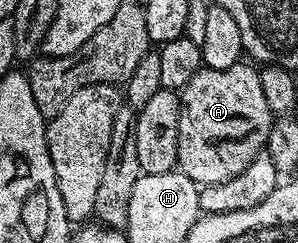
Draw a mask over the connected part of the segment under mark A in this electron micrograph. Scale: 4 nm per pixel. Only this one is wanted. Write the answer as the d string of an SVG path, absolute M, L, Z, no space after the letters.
M241 62L235 64L234 66L228 67L227 70L214 70L213 68L201 67L200 72L194 74L194 78L190 78L190 82L186 82L184 88L179 89L180 117L178 118L178 158L176 159L176 168L182 174L186 174L186 178L190 178L198 186L221 184L230 178L234 178L242 170L246 170L246 166L259 152L265 151L274 113L270 110L270 105L266 102L266 97L263 94L259 71L251 63L248 63L249 65L247 63Z

